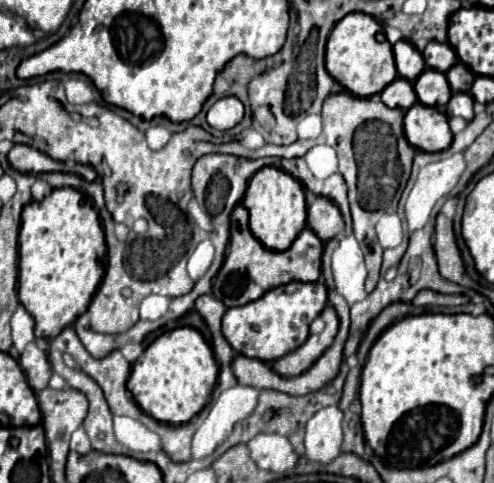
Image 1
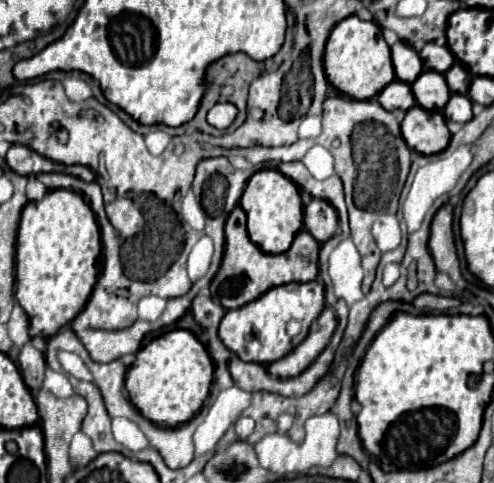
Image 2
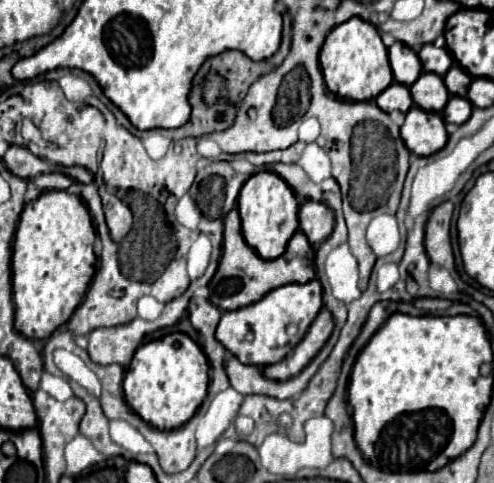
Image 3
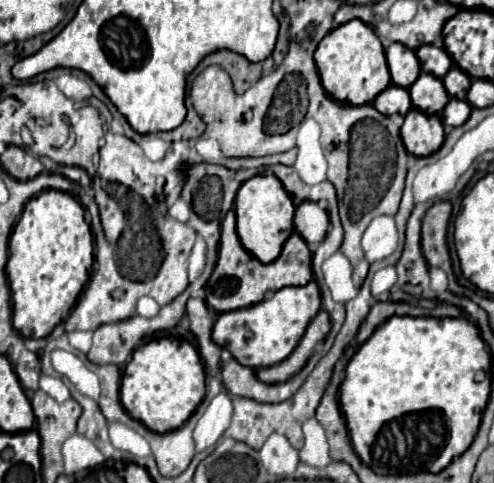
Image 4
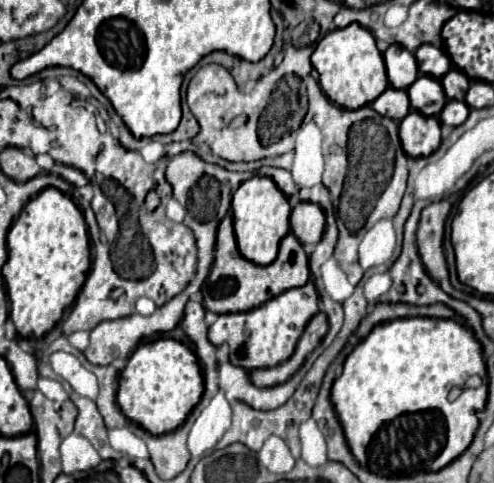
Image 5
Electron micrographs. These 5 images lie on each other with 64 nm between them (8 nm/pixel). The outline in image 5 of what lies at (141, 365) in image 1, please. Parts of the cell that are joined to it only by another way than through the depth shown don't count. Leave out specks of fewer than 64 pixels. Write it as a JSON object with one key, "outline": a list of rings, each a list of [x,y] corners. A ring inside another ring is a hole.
{"outline":[[[160,338],[140,344],[134,350],[124,370],[120,372],[120,386],[116,398],[120,410],[132,422],[142,426],[150,434],[166,434],[174,432],[180,424],[184,424],[192,408],[200,402],[202,392],[204,378],[200,362],[192,348],[174,338]]]}

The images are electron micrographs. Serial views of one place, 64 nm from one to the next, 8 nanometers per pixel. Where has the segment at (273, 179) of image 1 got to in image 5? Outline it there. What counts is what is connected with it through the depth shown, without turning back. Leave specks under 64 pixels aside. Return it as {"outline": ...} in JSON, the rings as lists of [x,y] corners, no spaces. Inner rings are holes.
{"outline":[[[254,176],[234,192],[232,212],[234,212],[234,232],[240,254],[254,264],[270,264],[278,254],[280,240],[290,232],[290,204],[284,192],[276,186],[276,182],[268,176]]]}

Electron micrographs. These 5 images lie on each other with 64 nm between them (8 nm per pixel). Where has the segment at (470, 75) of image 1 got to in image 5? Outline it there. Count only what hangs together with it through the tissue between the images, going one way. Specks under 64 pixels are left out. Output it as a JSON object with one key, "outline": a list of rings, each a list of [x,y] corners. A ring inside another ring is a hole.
{"outline":[[[452,68],[442,78],[442,86],[444,86],[444,92],[450,100],[464,100],[466,92],[470,88],[470,80],[468,80],[468,76],[464,76],[464,72],[460,72],[458,68]]]}

